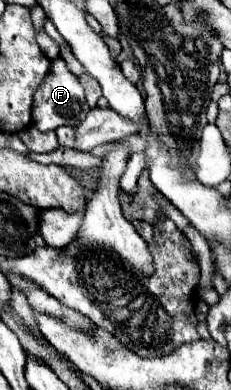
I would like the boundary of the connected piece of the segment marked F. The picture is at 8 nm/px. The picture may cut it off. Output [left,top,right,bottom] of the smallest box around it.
[32,58,88,132]

